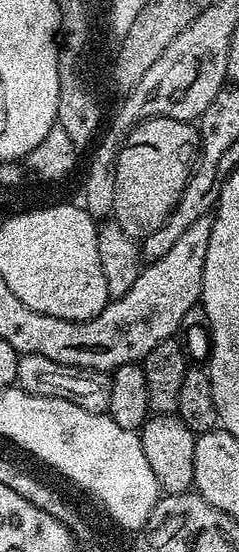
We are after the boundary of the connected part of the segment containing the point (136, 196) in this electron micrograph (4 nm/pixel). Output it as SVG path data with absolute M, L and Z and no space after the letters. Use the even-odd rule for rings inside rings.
M160 118L143 120L126 137L117 157L112 222L118 223L132 237L155 233L175 209L200 150L201 137L192 122Z

